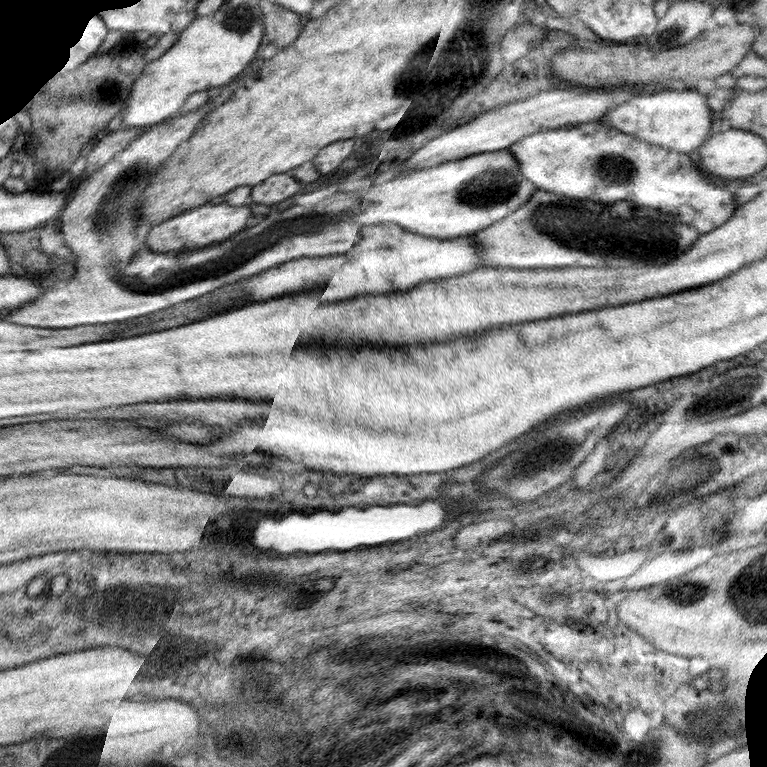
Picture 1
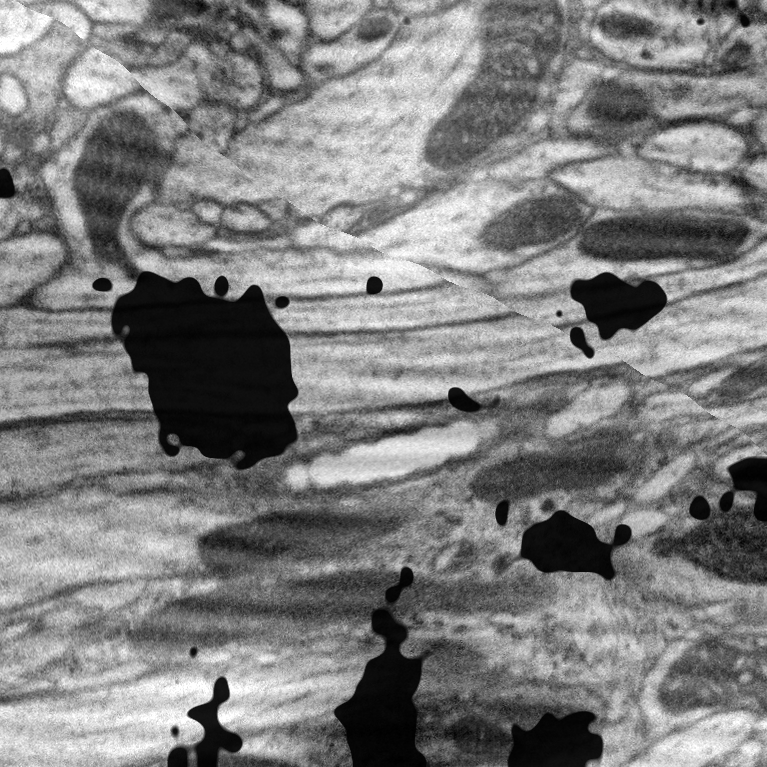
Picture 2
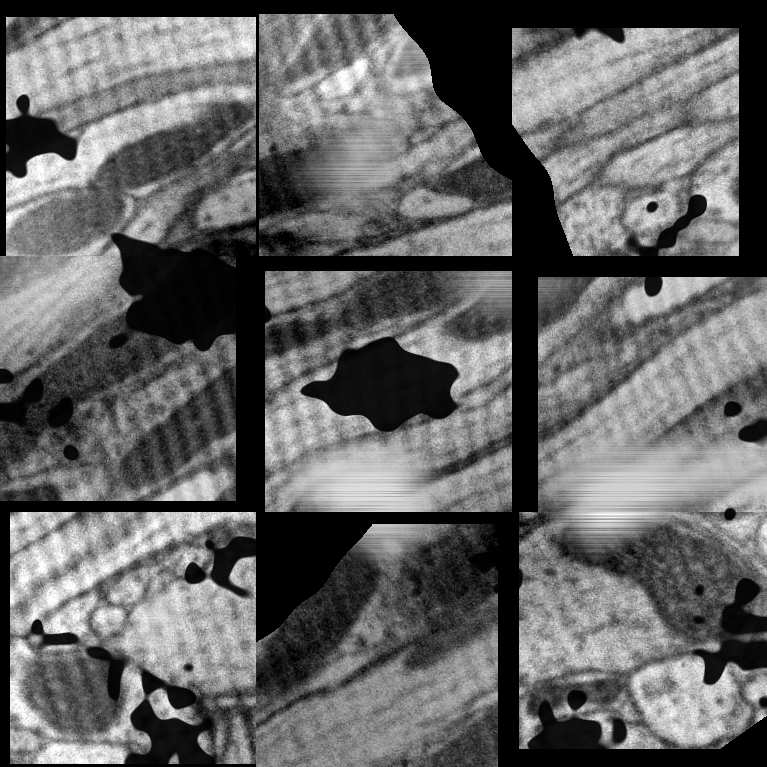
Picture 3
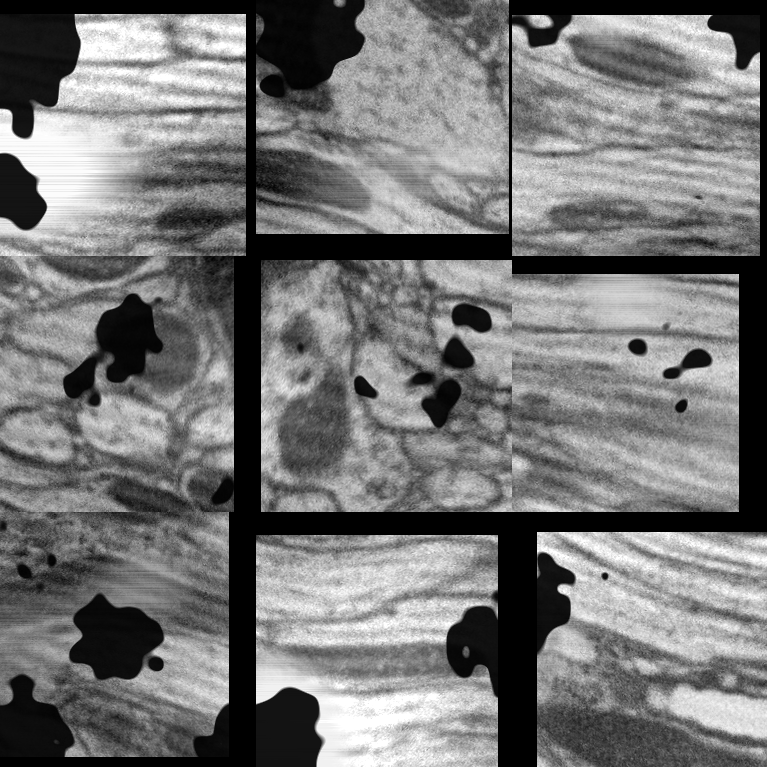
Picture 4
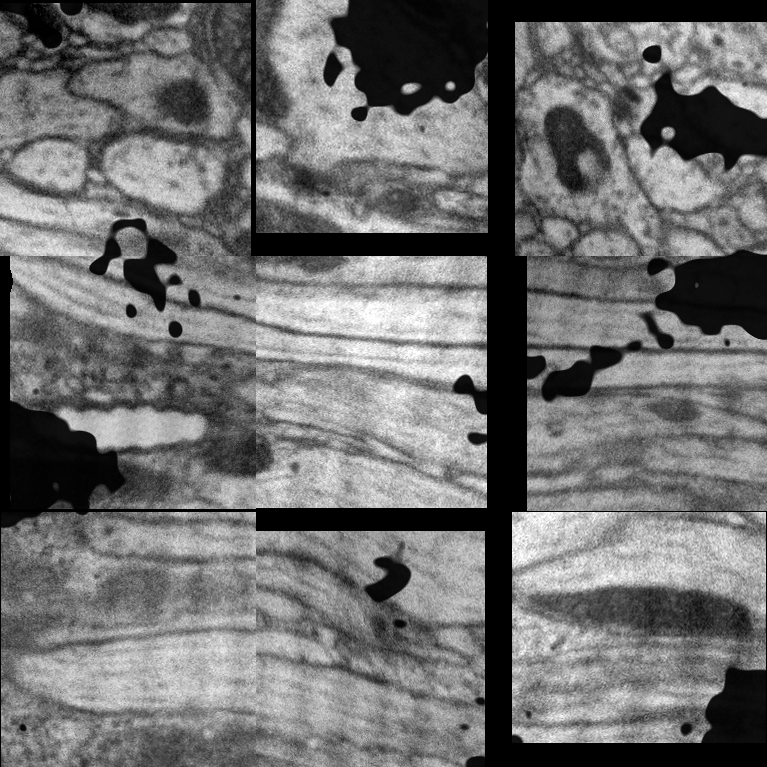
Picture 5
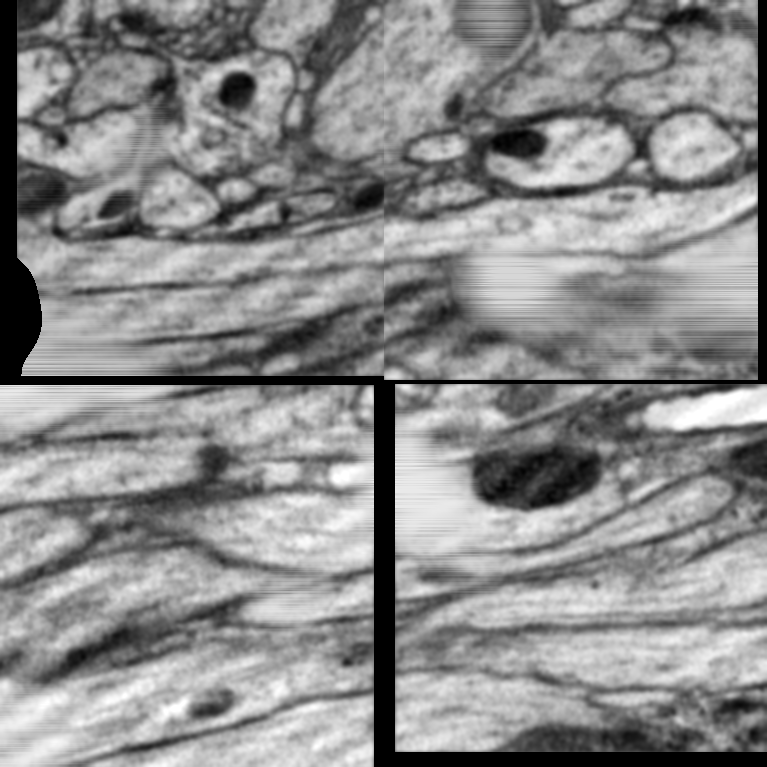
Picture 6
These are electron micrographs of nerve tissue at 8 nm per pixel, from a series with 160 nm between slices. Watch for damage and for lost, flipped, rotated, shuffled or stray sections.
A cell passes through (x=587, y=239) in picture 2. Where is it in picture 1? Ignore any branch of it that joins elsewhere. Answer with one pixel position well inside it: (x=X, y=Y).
(x=552, y=229)

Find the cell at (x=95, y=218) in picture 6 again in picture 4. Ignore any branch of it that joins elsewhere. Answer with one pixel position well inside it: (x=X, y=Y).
(x=456, y=488)

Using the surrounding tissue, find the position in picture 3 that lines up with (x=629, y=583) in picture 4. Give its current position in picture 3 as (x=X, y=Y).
(x=178, y=53)

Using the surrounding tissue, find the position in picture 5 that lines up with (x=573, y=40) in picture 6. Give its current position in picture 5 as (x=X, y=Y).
(x=173, y=61)

